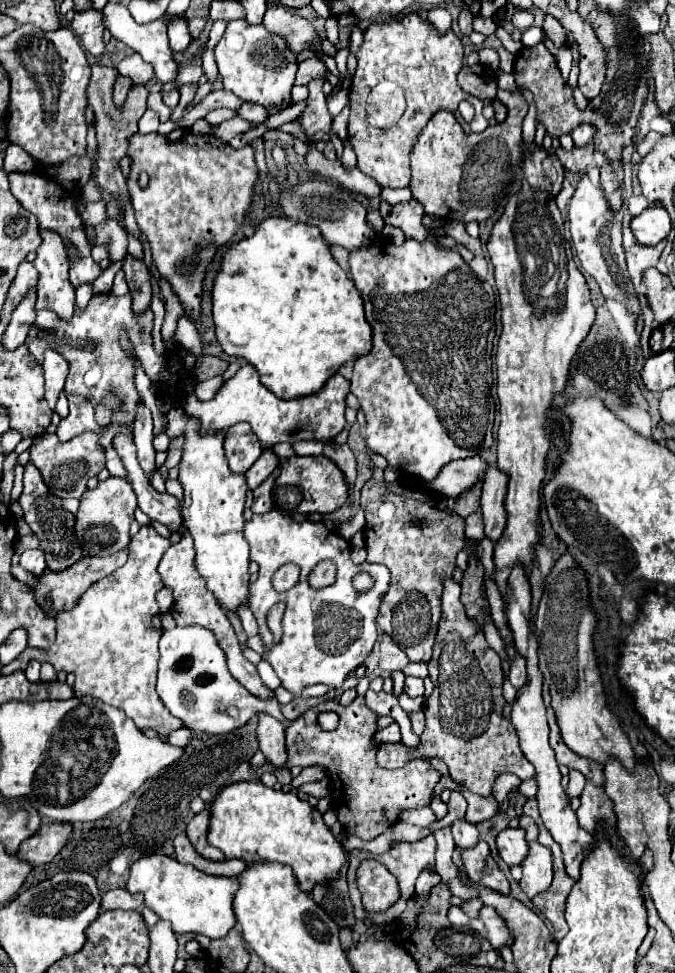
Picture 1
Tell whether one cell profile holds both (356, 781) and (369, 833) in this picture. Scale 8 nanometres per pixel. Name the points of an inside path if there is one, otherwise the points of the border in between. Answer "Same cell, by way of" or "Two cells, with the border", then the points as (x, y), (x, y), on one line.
Same cell, by way of (362, 809)

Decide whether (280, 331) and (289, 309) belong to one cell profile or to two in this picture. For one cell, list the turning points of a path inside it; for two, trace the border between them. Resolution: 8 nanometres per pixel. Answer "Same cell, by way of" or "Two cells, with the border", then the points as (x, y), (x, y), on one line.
Same cell, by way of (283, 320)

